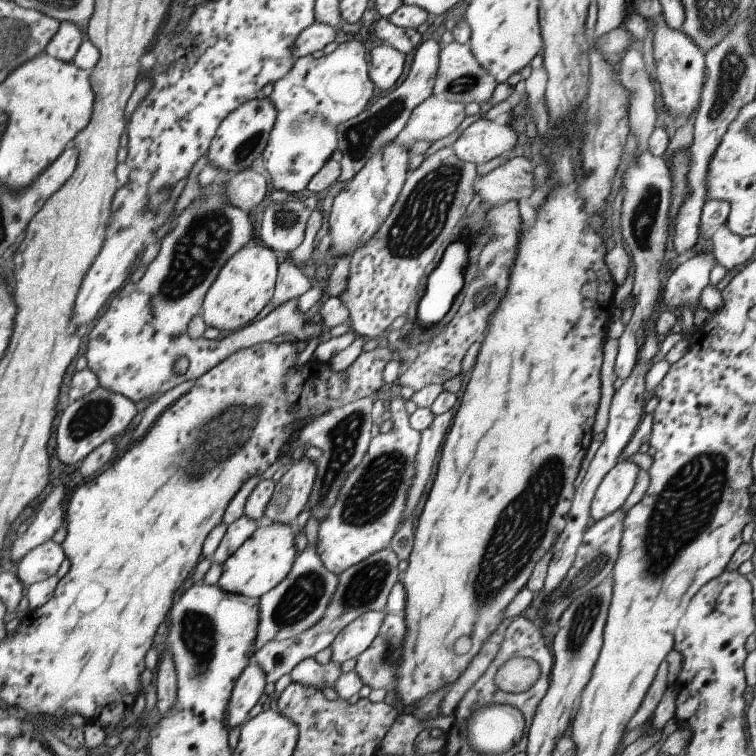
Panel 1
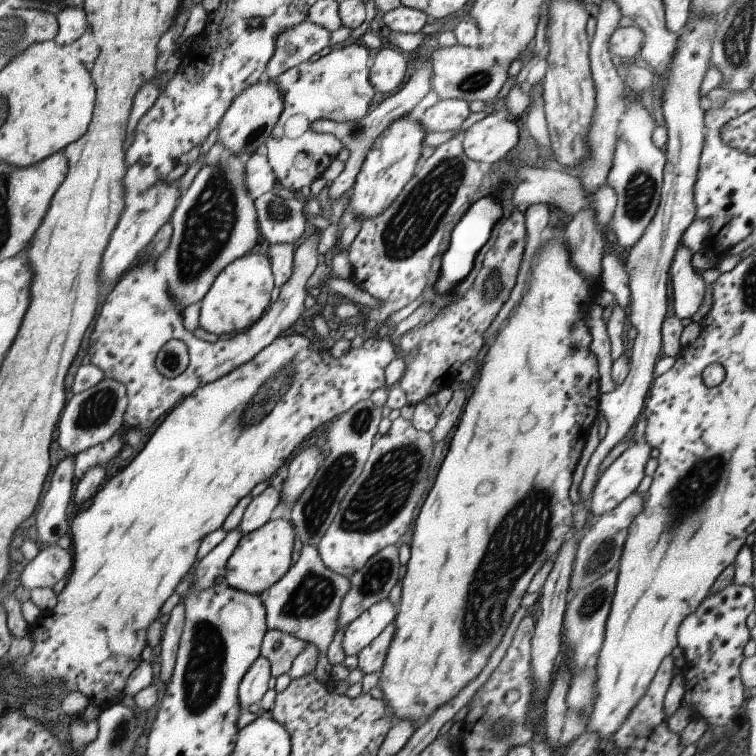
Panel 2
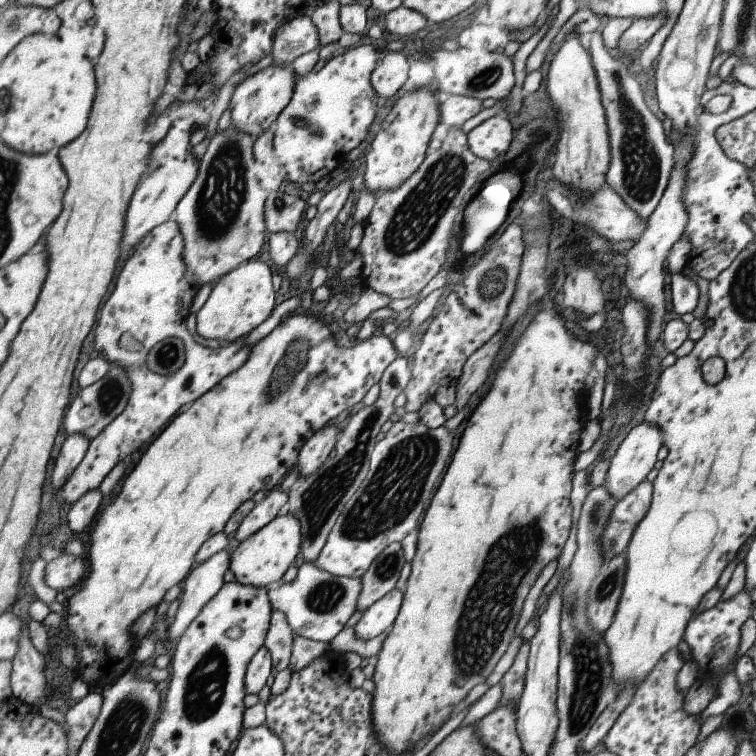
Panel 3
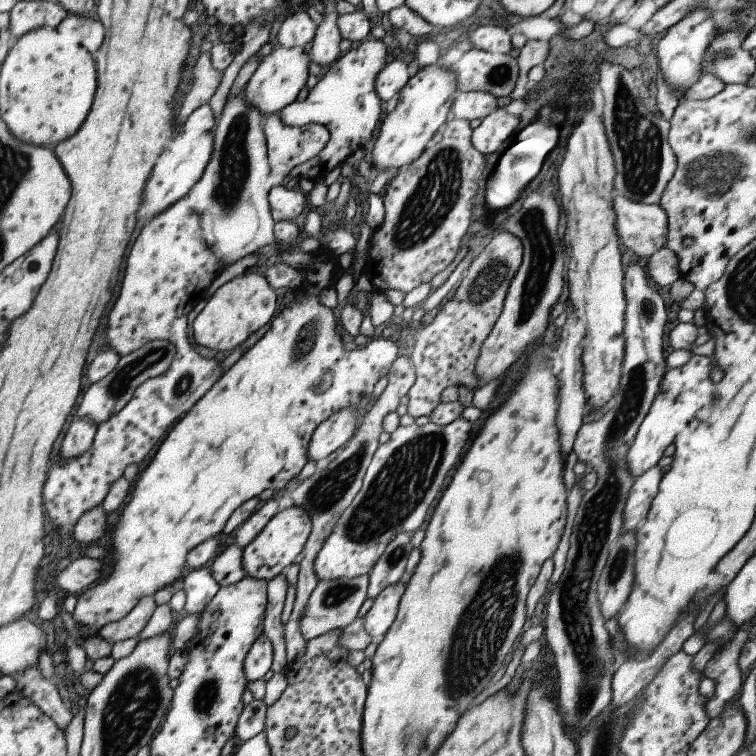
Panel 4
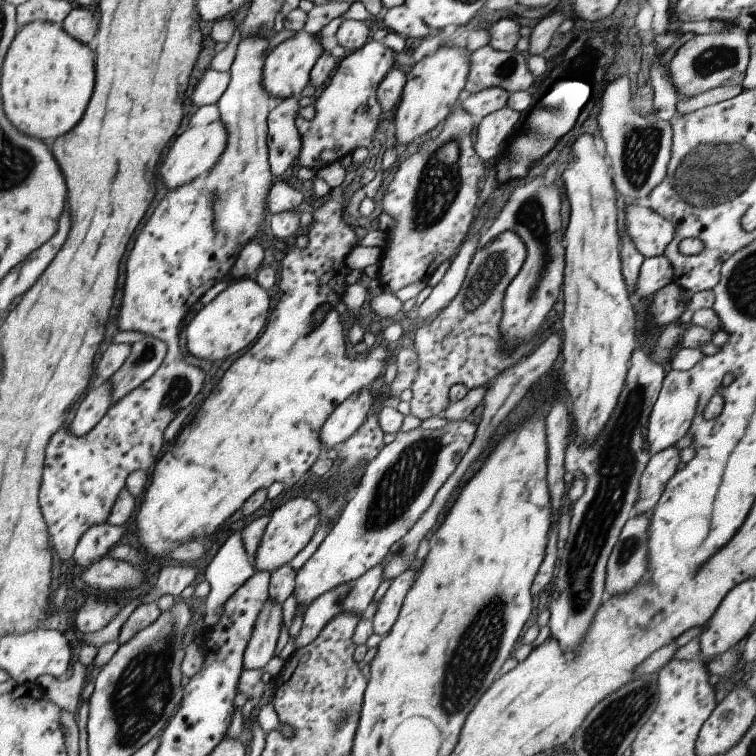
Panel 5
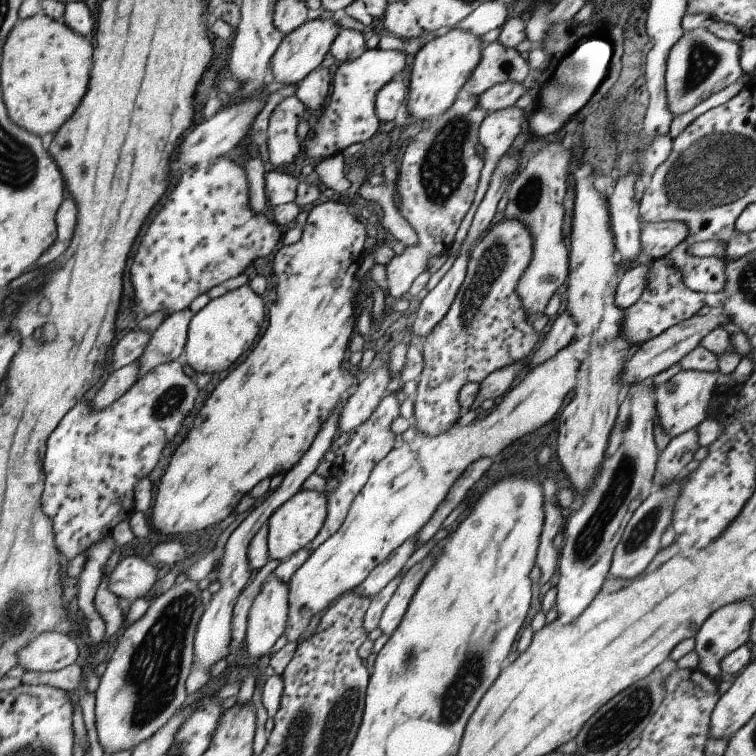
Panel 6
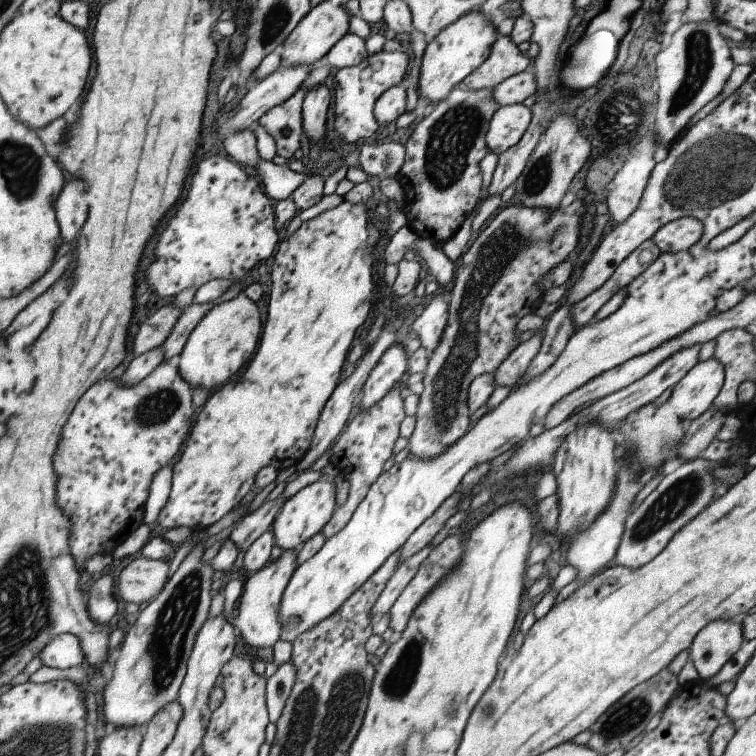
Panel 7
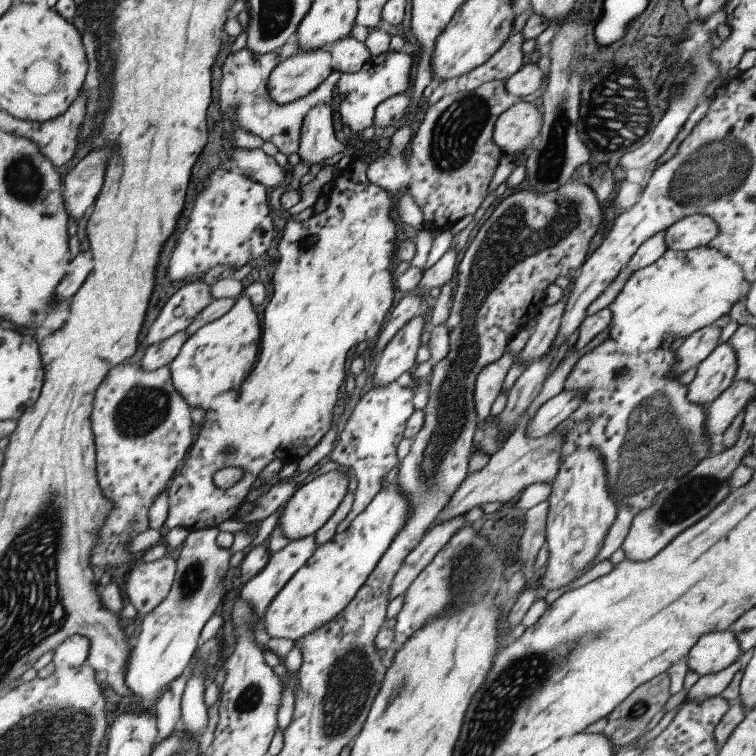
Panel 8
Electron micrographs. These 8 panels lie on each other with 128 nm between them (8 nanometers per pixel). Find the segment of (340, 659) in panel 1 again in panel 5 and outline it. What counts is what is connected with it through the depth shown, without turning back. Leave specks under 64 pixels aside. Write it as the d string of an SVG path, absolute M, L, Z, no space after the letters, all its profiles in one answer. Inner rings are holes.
M407 569L398 574L387 588L378 602L377 610L372 618L372 632L375 634L387 634L398 612L400 611L404 596L413 584L417 571Z

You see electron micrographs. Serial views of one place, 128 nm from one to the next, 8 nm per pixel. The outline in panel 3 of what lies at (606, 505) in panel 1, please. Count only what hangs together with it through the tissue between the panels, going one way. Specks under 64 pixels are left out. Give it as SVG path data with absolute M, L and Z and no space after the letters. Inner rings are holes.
M643 421L631 428L625 438L621 440L608 464L603 480L608 493L617 501L645 479L647 473L653 468L653 464L657 460L657 450L662 446L663 435L664 432L657 425L650 425Z

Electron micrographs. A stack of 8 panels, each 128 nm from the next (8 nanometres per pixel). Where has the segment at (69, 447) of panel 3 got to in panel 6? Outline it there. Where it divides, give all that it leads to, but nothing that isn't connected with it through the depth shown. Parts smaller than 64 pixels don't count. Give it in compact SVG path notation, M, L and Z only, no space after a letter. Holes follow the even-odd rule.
M137 361L130 362L119 370L111 372L103 386L97 390L97 394L91 400L94 409L102 409L105 405L109 406L116 398L119 398L137 379L140 366Z

